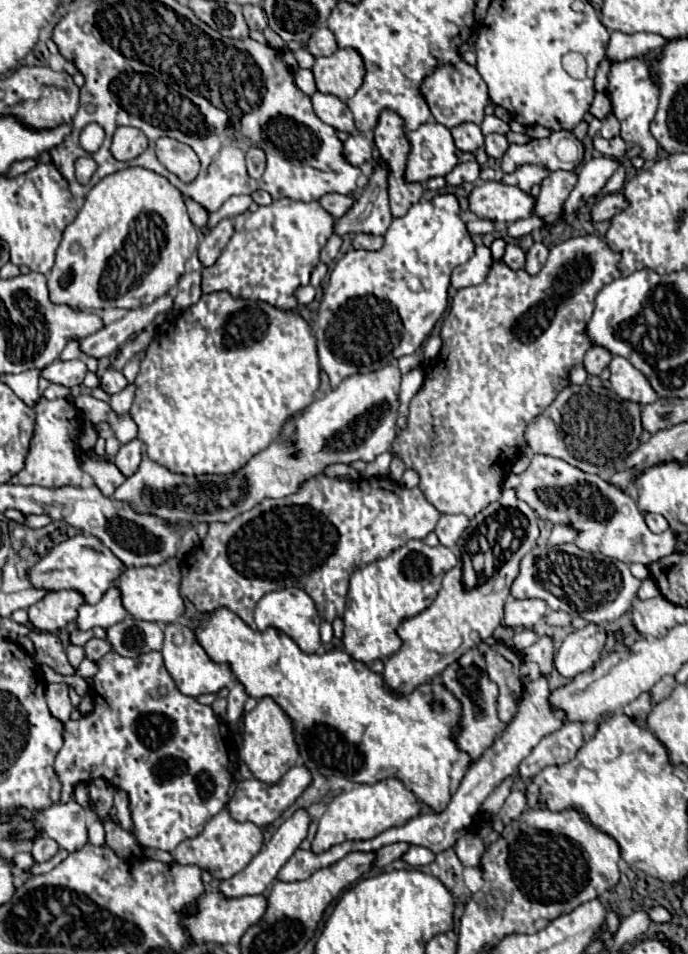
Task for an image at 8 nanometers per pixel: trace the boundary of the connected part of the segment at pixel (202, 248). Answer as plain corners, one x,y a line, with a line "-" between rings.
223,219
217,223
215,229
211,229
207,235
203,235
203,241
199,243
199,261
207,267
213,265
219,257
221,249
227,245
227,241
233,235
233,221

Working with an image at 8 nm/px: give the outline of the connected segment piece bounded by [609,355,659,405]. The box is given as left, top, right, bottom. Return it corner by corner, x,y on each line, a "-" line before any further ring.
613,357
609,363
611,385
615,393
625,401
637,401
641,405
653,403
659,399
657,391
649,385
645,375
633,367
633,363
625,357

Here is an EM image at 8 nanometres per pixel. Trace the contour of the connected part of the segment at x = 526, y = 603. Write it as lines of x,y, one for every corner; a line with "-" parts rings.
521,599
521,601
509,601
505,605
505,617
503,625
509,627
533,627
537,621
541,621
547,613
545,601
541,599

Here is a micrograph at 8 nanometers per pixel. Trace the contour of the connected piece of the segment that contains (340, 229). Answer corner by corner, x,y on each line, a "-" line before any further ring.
375,165
351,211
335,221
335,233
385,235
391,221
393,217
387,207
387,167

